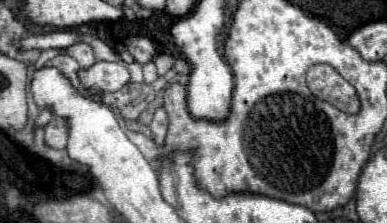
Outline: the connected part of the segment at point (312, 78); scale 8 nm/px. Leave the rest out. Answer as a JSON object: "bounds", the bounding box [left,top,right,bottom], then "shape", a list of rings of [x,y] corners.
{"bounds":[306,64,360,114],"shape":[[[328,64],[312,66],[306,74],[306,82],[316,98],[330,102],[342,112],[358,114],[360,100],[358,100],[356,90],[332,66]]]}

